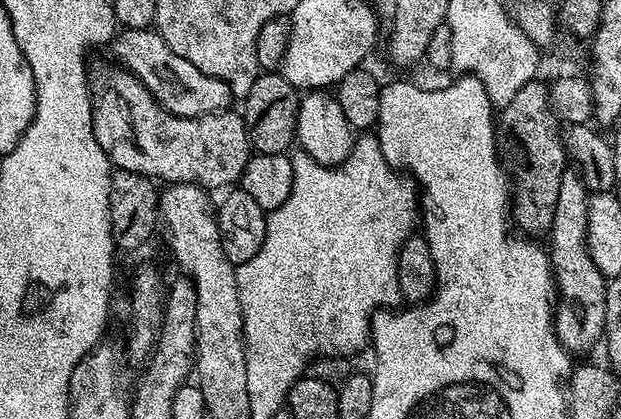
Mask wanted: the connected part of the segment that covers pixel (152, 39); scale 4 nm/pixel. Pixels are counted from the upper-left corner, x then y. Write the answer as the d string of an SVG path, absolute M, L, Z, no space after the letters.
M122 30L115 37L112 49L117 65L135 74L142 83L154 93L154 98L168 112L177 118L199 118L205 114L220 114L231 109L232 95L228 84L216 80L216 76L208 76L196 68L196 64L184 60L184 56L176 56L158 31Z

